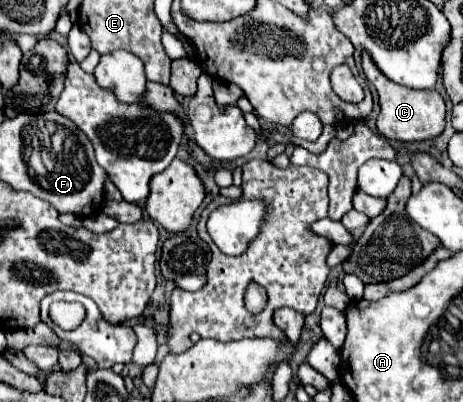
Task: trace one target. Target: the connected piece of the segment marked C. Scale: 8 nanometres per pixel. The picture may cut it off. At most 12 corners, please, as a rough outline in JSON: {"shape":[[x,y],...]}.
{"shape":[[368,52],[362,70],[378,92],[376,128],[414,142],[442,134],[436,90],[394,84]]}

